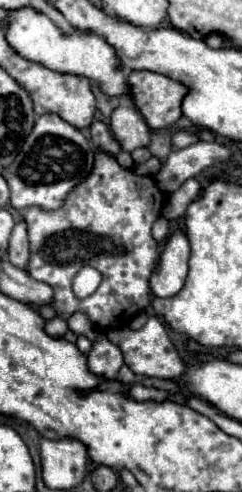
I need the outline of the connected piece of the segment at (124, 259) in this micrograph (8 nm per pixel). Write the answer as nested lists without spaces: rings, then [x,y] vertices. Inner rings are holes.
[[[95,148],[95,168],[91,170],[91,176],[87,176],[87,180],[83,180],[83,184],[77,184],[69,192],[69,196],[61,208],[57,208],[55,212],[47,212],[43,208],[33,206],[23,212],[23,220],[27,222],[29,244],[31,244],[31,258],[29,258],[27,272],[35,280],[47,282],[53,288],[53,292],[55,292],[53,308],[57,310],[57,314],[61,318],[67,320],[73,312],[81,310],[101,330],[123,328],[123,326],[129,326],[131,320],[149,306],[149,302],[151,302],[149,276],[159,258],[159,246],[155,244],[155,240],[151,236],[151,226],[161,216],[163,206],[165,206],[165,194],[151,176],[133,174],[131,170],[119,166],[115,156]],[[87,264],[93,266],[95,270],[99,270],[103,280],[91,296],[79,300],[71,292],[71,282],[77,276],[77,272]]]

